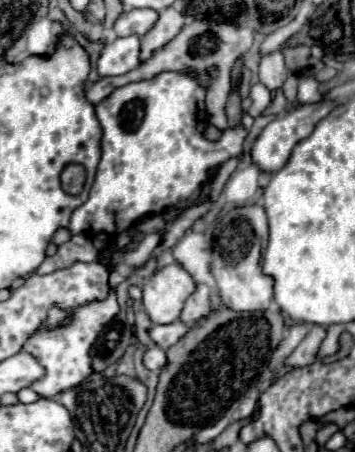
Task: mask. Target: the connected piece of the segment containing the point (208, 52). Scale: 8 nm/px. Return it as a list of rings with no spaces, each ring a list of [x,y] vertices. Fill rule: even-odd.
[[[193,19],[189,25],[183,27],[183,31],[171,41],[167,43],[163,49],[155,51],[155,55],[141,63],[137,69],[125,73],[125,75],[119,75],[119,77],[103,77],[101,81],[93,83],[89,89],[87,89],[87,99],[97,105],[99,101],[103,101],[115,87],[123,87],[127,83],[133,83],[133,81],[143,81],[143,79],[151,79],[163,71],[181,71],[181,69],[187,69],[187,67],[193,67],[195,73],[201,77],[201,83],[209,87],[207,91],[207,111],[209,111],[209,121],[225,131],[229,129],[227,125],[227,115],[225,115],[225,103],[227,103],[227,95],[231,91],[231,85],[229,85],[229,71],[233,67],[233,63],[245,53],[249,51],[249,47],[253,45],[253,31],[247,29],[247,27],[235,27],[233,23],[211,23],[209,19]],[[215,65],[217,67],[217,75],[213,77],[213,81],[209,81],[205,77],[205,69]]]

